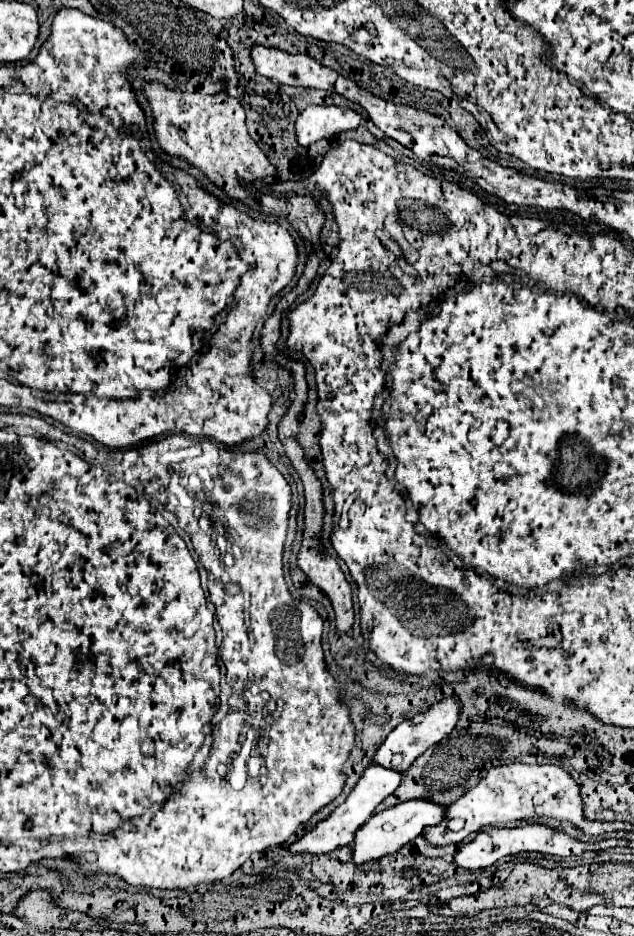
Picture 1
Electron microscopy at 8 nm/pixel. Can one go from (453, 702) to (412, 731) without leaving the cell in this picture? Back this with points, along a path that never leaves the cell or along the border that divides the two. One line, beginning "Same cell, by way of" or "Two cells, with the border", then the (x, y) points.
Same cell, by way of (414, 731)

